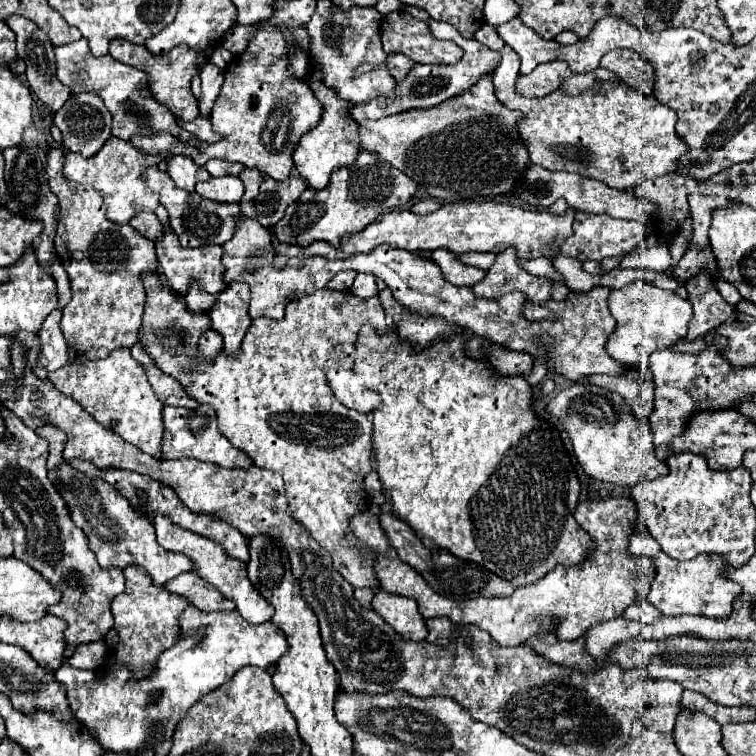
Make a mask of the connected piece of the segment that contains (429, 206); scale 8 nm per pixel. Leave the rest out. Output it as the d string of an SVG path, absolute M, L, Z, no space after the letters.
M421 200L421 202L417 202L415 206L411 206L411 212L415 212L415 214L431 214L431 212L435 212L439 206L441 206L441 204L437 204L435 200Z

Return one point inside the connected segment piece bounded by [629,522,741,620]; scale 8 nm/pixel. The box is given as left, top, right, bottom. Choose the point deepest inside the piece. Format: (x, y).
(700, 586)

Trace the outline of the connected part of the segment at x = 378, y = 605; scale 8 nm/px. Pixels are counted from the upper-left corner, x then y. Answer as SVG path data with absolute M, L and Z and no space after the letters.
M379 590L373 598L373 610L405 640L425 640L427 624L419 614L415 600Z

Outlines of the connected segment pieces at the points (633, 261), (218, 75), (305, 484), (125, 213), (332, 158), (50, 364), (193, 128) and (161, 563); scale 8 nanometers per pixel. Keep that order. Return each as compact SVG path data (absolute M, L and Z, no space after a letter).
M657 244L641 252L631 252L621 262L621 268L645 268L655 272L665 272L669 266L671 266L671 254L667 244Z
M209 62L205 64L199 76L201 76L201 90L203 90L203 96L199 100L199 110L201 110L201 116L209 116L223 84L223 70Z
M143 272L143 284L147 290L147 308L143 316L141 344L147 348L155 364L181 382L185 392L199 404L209 404L219 418L219 430L223 436L239 450L247 452L253 464L281 472L285 478L285 490L289 498L289 508L293 518L301 522L309 534L327 550L333 558L333 568L353 586L353 588L379 588L373 564L375 556L365 548L359 548L359 540L349 528L349 520L363 512L367 504L367 492L363 478L373 470L371 466L371 432L373 424L369 416L345 408L331 396L331 388L325 384L323 366L329 358L331 348L337 344L353 344L363 324L373 324L379 334L387 330L385 310L377 296L369 300L359 300L351 290L333 292L319 290L309 296L301 296L287 304L283 320L255 318L241 342L239 352L233 356L219 352L211 362L197 358L197 334L211 326L209 314L193 314L185 298L167 290L161 282L159 272Z
M111 136L107 144L103 144L103 148L91 158L83 158L77 152L69 152L65 156L63 172L65 172L65 178L71 182L97 188L103 194L107 218L115 224L127 224L137 212L143 212L143 210L153 212L157 208L159 198L145 182L145 168L157 166L159 162L165 162L169 158L171 154L145 154L143 150L135 148L131 142Z
M315 62L307 68L307 74L303 80L307 82L307 86L313 90L313 94L321 102L323 114L321 114L319 124L301 136L301 140L293 152L293 162L295 162L295 168L299 170L301 178L305 178L311 188L323 190L329 184L329 176L331 176L333 168L355 164L355 158L357 158L359 148L361 148L359 136L357 136L357 122L349 116L347 108L351 104L347 100L341 100L333 88L327 88L323 84L323 74L317 70Z
M55 308L47 320L43 322L43 328L39 332L39 338L41 338L41 354L39 354L39 362L37 366L33 368L33 372L45 380L47 374L51 370L57 370L57 368L63 368L69 360L67 356L67 342L61 334L61 328L59 328L59 320L61 320L61 310Z
M195 118L195 120L191 122L184 122L183 120L179 120L179 124L181 124L181 128L190 132L197 138L197 140L201 140L201 142L219 142L223 136L221 134L217 134L217 132L213 132L213 128L211 128L211 120L209 118Z
M65 462L59 466L57 488L69 506L71 520L87 536L89 548L101 568L117 566L123 570L127 566L143 566L151 574L155 586L163 586L167 580L173 580L175 576L193 570L193 562L185 554L169 552L157 544L155 528L149 518L143 516L139 510L133 510L127 500L119 496L107 482L91 480L81 472L75 472L75 468Z

